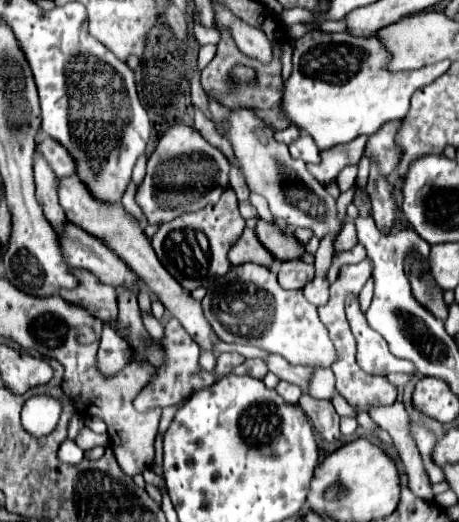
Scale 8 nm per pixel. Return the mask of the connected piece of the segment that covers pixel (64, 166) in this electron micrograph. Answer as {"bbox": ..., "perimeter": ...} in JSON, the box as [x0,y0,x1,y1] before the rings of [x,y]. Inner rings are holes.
{"bbox":[37,135,75,179],"perimeter":[[[45,135],[45,141],[41,141],[41,143],[37,145],[37,149],[45,155],[45,159],[47,159],[49,165],[53,167],[57,179],[75,175],[75,161],[73,161],[73,157],[67,153],[67,149],[63,149],[63,145],[61,145],[59,141],[55,141],[53,137]]]}

